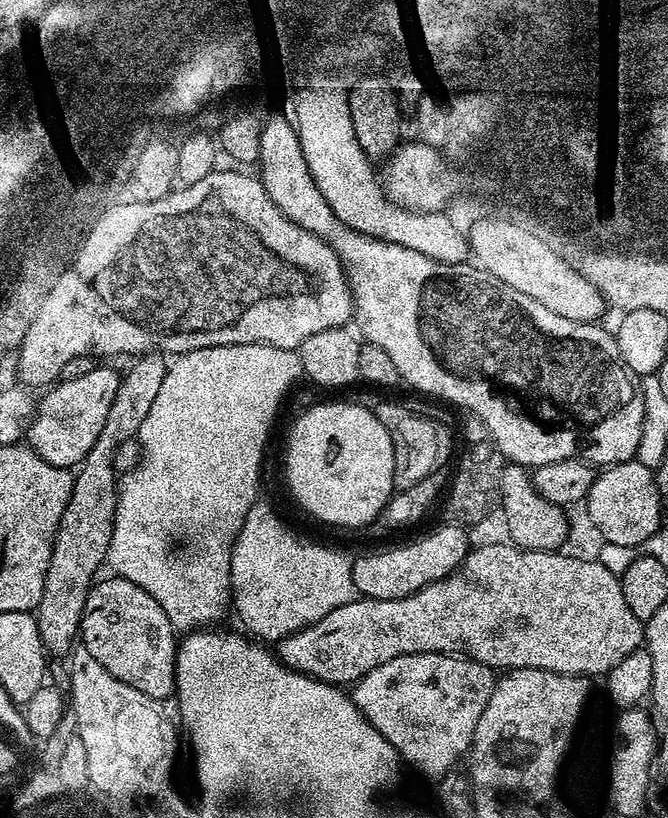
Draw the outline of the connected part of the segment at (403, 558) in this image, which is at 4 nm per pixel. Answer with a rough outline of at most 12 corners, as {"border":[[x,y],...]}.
{"border":[[444,522],[421,540],[352,560],[369,600],[397,600],[456,571],[469,533]]}

